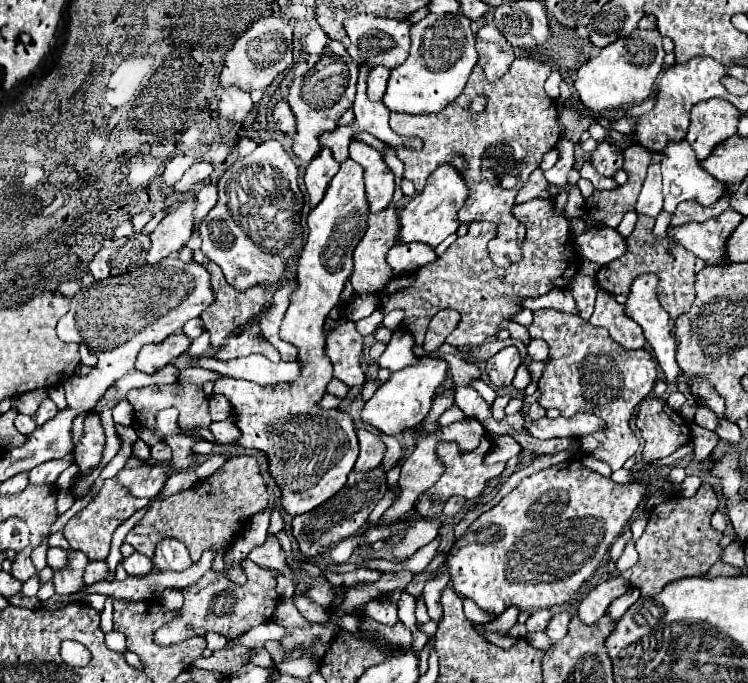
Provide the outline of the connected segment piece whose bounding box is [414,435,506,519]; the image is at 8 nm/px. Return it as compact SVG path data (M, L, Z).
M484 435L482 441L480 441L480 445L478 445L474 451L468 451L468 453L460 451L458 445L452 443L452 441L438 445L438 447L436 447L436 455L438 455L438 459L440 459L442 465L444 465L444 475L442 475L430 489L426 489L422 497L418 497L414 509L416 509L422 517L426 517L426 519L434 519L434 517L440 517L440 515L442 515L444 501L446 501L448 497L452 497L452 495L466 497L468 501L476 499L476 497L482 493L486 481L492 479L492 477L498 477L498 475L504 471L504 467L506 467L506 463L494 463L494 465L486 465L486 463L484 463L484 455L488 453L490 447L492 447L492 437L490 437L490 435Z

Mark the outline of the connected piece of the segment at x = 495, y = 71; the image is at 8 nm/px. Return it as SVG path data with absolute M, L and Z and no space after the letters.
M484 25L476 33L476 49L480 55L478 65L484 69L488 81L500 79L514 61L512 45L508 45L508 41L494 25Z

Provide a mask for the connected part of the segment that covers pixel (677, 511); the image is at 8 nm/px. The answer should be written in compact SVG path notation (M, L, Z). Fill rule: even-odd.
M702 483L694 497L670 495L666 501L656 505L650 513L648 525L642 537L636 541L640 555L638 563L626 571L616 571L612 577L624 577L630 585L638 587L644 597L654 597L670 581L682 577L702 577L720 559L718 541L722 533L716 533L710 525L710 517L718 507L718 497L710 485Z

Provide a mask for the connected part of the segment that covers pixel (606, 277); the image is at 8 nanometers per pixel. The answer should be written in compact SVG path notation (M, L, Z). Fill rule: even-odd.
M640 215L638 221L636 221L636 229L632 231L632 235L626 239L628 243L628 251L624 257L604 265L598 273L596 273L596 281L598 281L598 287L612 293L612 295L628 295L630 293L630 285L632 281L642 275L642 273L654 273L658 275L658 287L656 287L656 293L658 293L658 299L660 299L660 305L670 313L670 319L678 319L684 311L690 309L690 305L694 303L694 281L696 281L696 271L694 271L694 255L664 239L664 237L654 237L652 233L654 229L654 219L652 217L646 217L646 215Z

